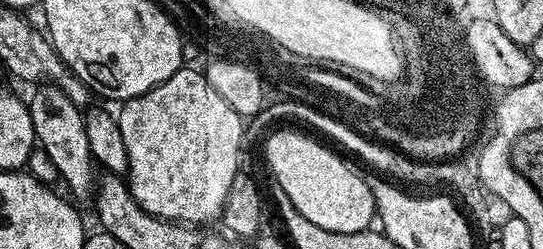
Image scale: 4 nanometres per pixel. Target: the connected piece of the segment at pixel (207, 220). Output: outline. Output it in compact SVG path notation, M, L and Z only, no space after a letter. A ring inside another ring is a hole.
M181 68L178 72L174 72L174 76L170 76L162 84L150 88L145 94L140 94L137 98L127 99L121 105L124 107L121 108L120 114L118 113L118 121L122 128L122 140L126 143L126 156L128 157L126 181L128 183L128 191L132 193L136 203L146 213L153 214L156 218L165 218L167 222L212 224L215 218L217 221L223 215L226 196L234 184L234 176L241 169L240 141L244 138L246 122L238 112L234 112L234 108L230 108L230 104L226 104L226 100L222 100L222 96L218 96L218 92L214 92L214 88L210 88L210 84L204 79L203 73L199 69L194 69L196 68Z

